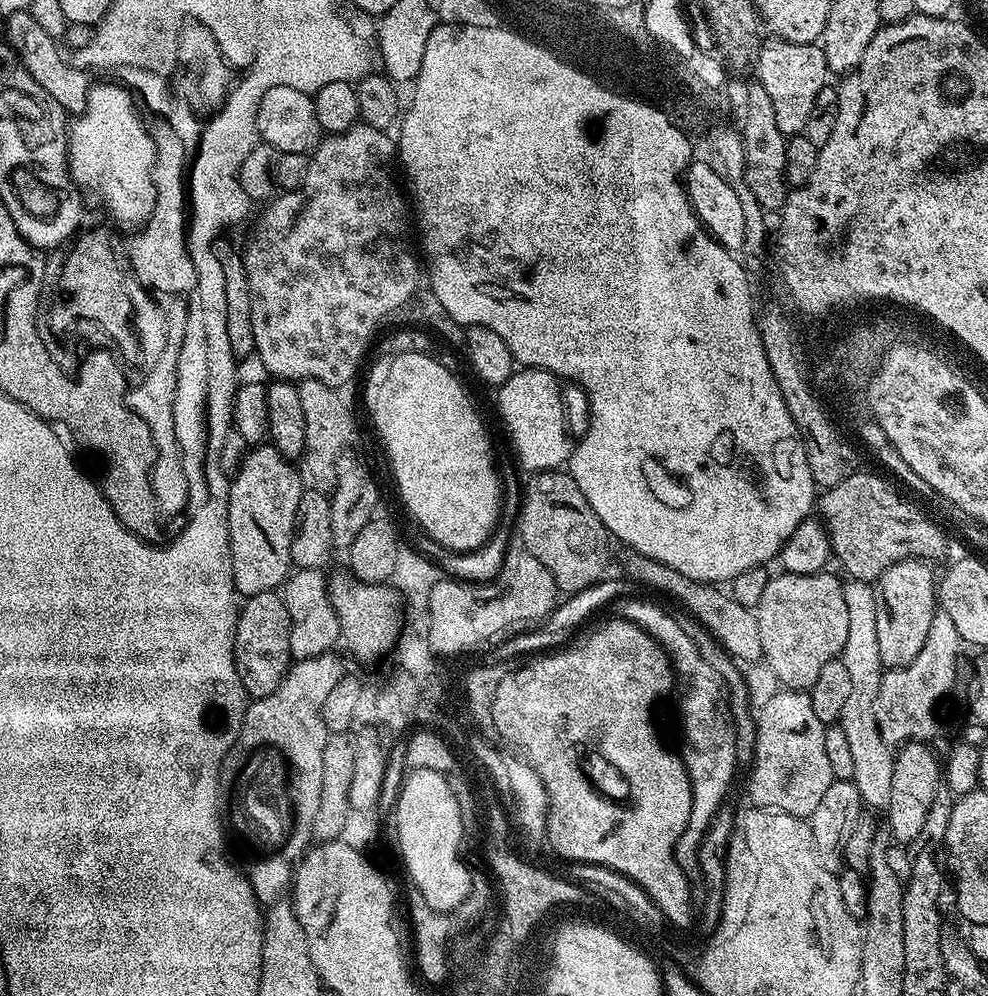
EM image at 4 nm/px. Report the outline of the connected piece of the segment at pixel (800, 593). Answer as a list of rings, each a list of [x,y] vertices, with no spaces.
[[[825,570],[818,574],[790,574],[784,572],[780,576],[773,575],[768,581],[766,591],[762,593],[762,602],[755,609],[758,618],[758,634],[762,634],[762,648],[764,654],[763,663],[770,666],[770,670],[774,670],[774,674],[778,674],[781,685],[788,690],[808,690],[814,682],[818,682],[818,673],[822,671],[822,666],[826,666],[826,662],[837,659],[843,653],[846,646],[846,633],[850,627],[850,614],[846,610],[846,594],[844,593],[844,584],[836,576],[831,576],[831,571]]]

